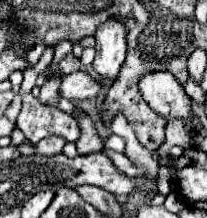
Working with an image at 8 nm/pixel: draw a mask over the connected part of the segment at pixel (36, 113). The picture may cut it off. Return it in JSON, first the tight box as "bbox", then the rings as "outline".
{"bbox":[16,93,80,144],"outline":[[[31,93],[24,97],[24,104],[17,117],[16,126],[26,134],[26,138],[32,144],[52,134],[60,134],[68,142],[76,142],[76,136],[80,136],[78,124],[70,114],[62,112],[56,106],[42,104]]]}

